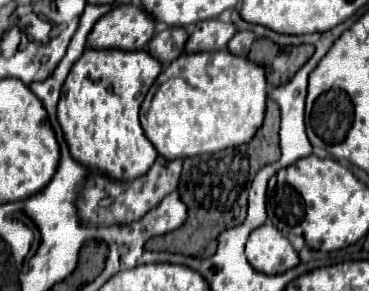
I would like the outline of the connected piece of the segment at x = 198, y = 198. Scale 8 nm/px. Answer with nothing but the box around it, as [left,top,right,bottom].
[145,99,281,257]

